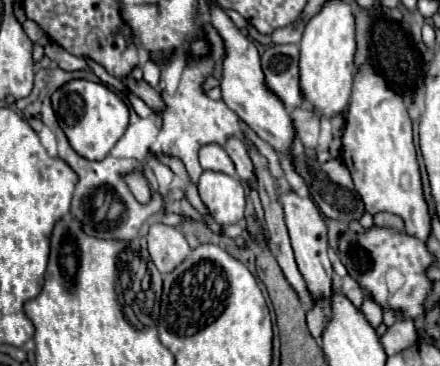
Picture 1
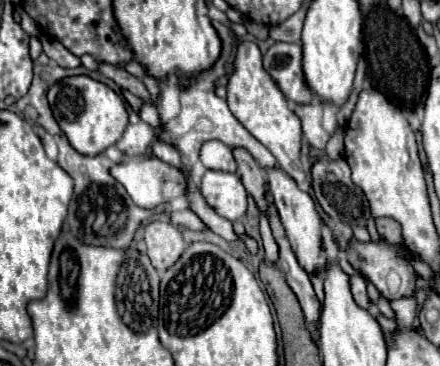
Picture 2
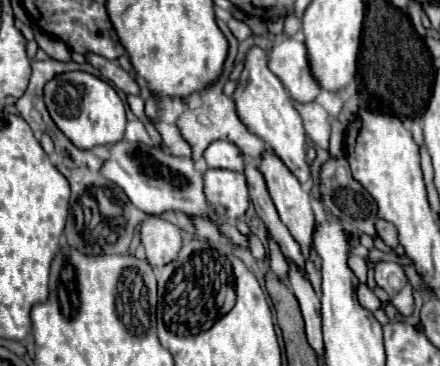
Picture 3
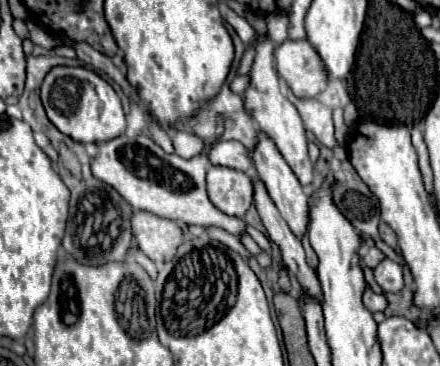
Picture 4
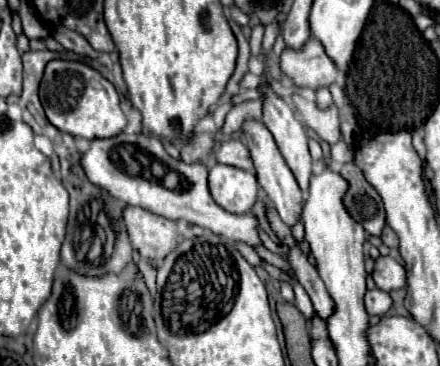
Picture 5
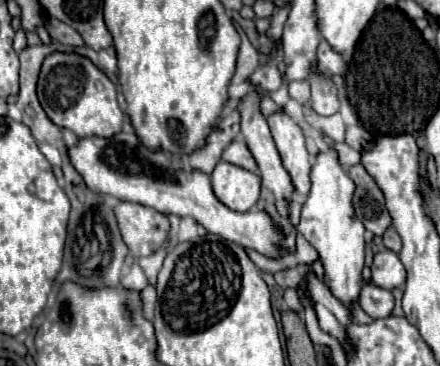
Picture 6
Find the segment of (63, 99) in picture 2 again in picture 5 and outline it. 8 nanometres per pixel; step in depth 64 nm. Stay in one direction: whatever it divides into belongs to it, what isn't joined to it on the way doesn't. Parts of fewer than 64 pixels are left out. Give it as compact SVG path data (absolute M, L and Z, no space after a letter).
M50 60L40 82L40 102L48 120L62 132L86 140L112 138L126 126L126 116L120 110L120 96L116 88L90 64L74 60Z

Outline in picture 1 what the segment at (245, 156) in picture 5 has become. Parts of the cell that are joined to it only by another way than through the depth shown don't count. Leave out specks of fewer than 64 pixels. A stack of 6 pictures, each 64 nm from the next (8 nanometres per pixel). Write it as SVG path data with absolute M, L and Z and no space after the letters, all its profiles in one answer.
M206 144L204 148L200 148L200 166L204 170L214 170L214 172L224 172L224 174L236 176L234 164L232 164L228 152L224 152L224 148L220 144Z

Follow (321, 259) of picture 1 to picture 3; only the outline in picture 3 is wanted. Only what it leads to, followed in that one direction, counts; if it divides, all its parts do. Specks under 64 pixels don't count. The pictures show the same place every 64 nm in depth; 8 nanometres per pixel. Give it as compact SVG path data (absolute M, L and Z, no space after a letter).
M268 148L268 152L264 152L264 160L260 160L258 168L260 168L260 172L262 172L264 180L266 180L268 192L272 196L274 204L276 204L280 220L288 226L290 234L302 246L302 252L306 256L308 248L312 244L312 232L314 232L314 226L316 226L316 220L314 220L314 214L312 214L312 206L310 206L310 194L300 188L300 182L296 180L296 176L292 176L292 172L288 172L286 164L272 152L272 148Z

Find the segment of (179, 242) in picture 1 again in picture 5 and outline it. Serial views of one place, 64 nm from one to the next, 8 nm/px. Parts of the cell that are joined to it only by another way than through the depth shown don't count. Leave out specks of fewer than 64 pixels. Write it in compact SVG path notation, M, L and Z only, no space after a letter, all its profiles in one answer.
M126 206L122 220L132 248L150 260L162 260L176 248L176 222L138 206Z

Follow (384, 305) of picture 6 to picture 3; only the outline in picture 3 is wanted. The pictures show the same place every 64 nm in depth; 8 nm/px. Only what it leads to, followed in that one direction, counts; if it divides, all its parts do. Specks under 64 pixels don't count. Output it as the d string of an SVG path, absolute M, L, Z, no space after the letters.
M360 284L360 286L358 286L358 300L360 300L360 304L362 304L366 310L370 310L370 312L382 308L382 302L374 296L374 292L372 292L366 284Z

